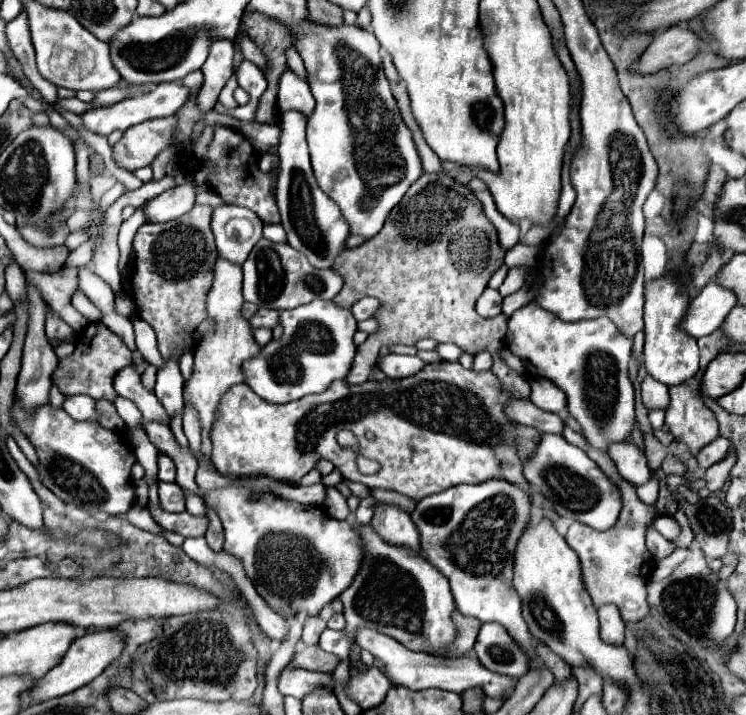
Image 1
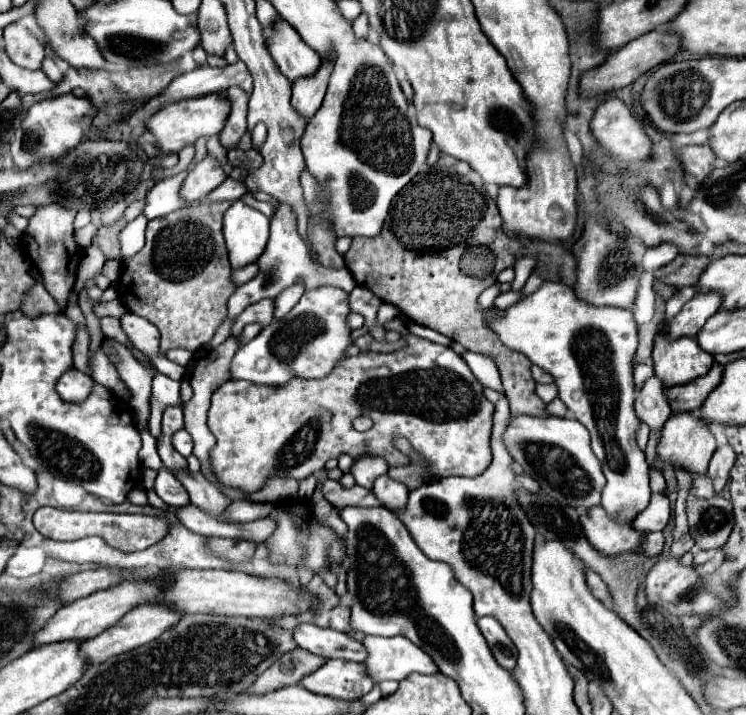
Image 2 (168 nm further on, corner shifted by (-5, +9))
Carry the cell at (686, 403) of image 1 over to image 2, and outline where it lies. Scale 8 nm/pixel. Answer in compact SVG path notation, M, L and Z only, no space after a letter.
M674 413L666 421L662 429L662 437L656 445L656 453L660 461L672 465L674 469L684 469L692 475L706 475L706 469L714 451L716 451L716 439L712 431L706 425L702 425L698 417L692 413Z

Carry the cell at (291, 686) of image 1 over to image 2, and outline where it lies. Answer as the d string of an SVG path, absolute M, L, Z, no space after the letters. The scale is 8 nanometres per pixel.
M330 659L320 669L310 673L310 677L304 677L300 685L316 695L334 699L360 699L374 687L374 681L366 677L362 663Z

